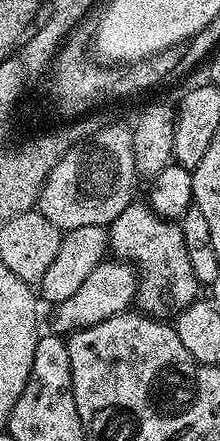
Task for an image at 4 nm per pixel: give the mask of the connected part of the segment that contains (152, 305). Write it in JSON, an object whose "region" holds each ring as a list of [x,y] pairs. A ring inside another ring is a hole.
{"region":[[[132,204],[109,227],[110,253],[116,259],[131,263],[139,275],[139,289],[134,299],[138,309],[160,320],[178,314],[196,301],[198,294],[195,293],[199,290],[199,278],[195,275],[187,242],[173,223],[155,213],[150,205]]]}

